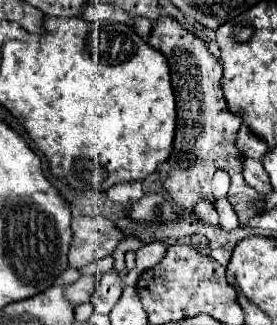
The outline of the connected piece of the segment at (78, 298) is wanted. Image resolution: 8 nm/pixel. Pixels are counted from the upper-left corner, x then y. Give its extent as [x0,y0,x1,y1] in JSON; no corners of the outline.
[66,273,102,305]

